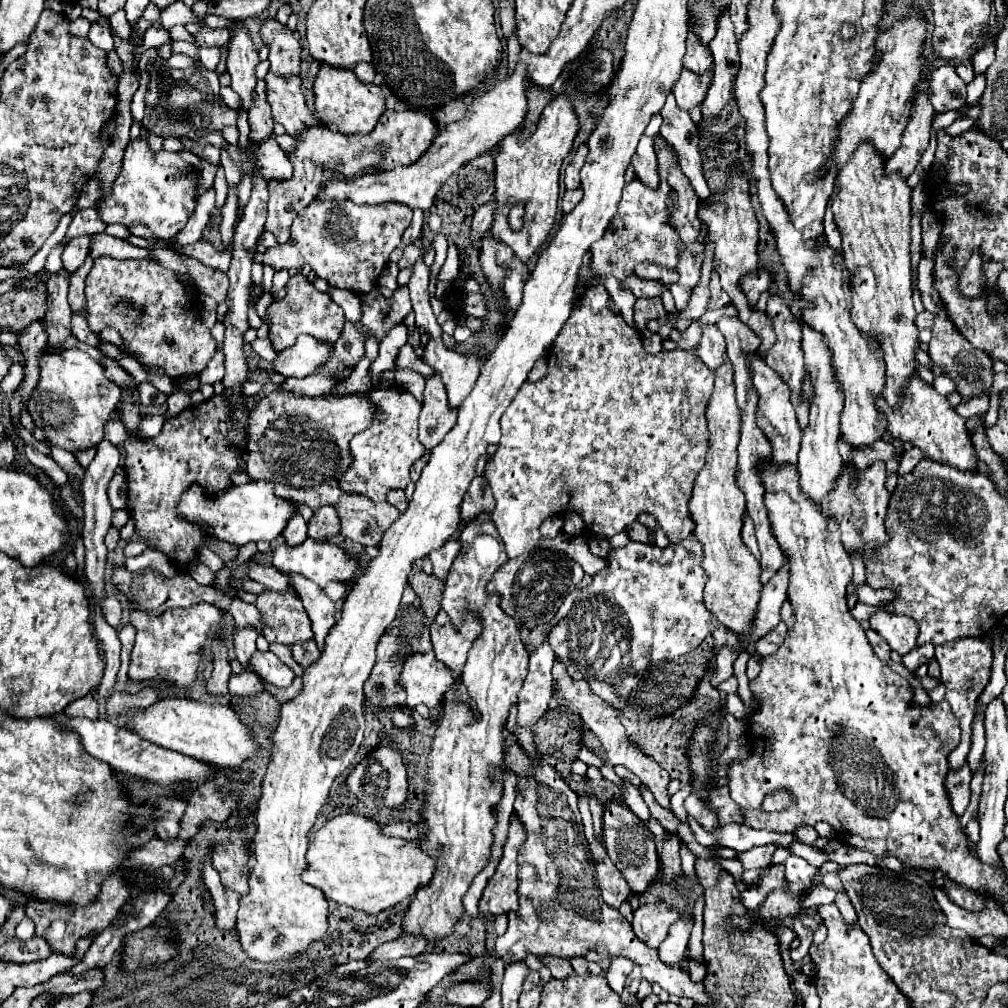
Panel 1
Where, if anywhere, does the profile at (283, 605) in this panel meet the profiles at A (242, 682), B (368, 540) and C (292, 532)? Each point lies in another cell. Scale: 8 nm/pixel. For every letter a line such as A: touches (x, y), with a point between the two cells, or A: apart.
A: apart
B: apart
C: apart

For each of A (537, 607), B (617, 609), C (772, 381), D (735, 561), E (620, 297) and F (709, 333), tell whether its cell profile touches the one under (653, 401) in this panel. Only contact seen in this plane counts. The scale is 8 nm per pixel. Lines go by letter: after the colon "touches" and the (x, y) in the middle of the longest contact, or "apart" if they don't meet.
A: touches (525, 554)
B: touches (681, 540)
C: apart
D: touches (705, 454)
E: touches (625, 320)
F: touches (704, 363)

